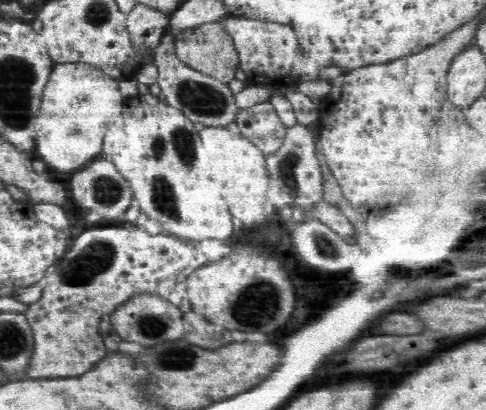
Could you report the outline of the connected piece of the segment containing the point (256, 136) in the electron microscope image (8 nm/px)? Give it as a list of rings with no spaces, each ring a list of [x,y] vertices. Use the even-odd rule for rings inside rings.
[[[267,101],[240,108],[234,127],[260,147],[265,155],[275,153],[283,145],[287,129],[280,124],[279,114],[275,112],[273,104]]]

